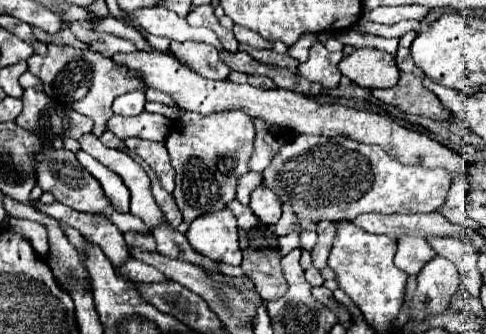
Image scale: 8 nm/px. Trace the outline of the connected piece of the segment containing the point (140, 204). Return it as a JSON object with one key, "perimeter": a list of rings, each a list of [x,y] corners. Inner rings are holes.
{"perimeter":[[[93,134],[81,136],[79,144],[87,154],[91,154],[95,160],[99,160],[103,166],[107,166],[109,170],[113,170],[115,174],[119,174],[123,178],[125,186],[131,192],[131,214],[139,216],[149,228],[157,226],[165,220],[163,212],[159,210],[159,206],[155,204],[155,200],[151,196],[149,176],[129,154],[125,154],[121,150],[107,148]]]}

